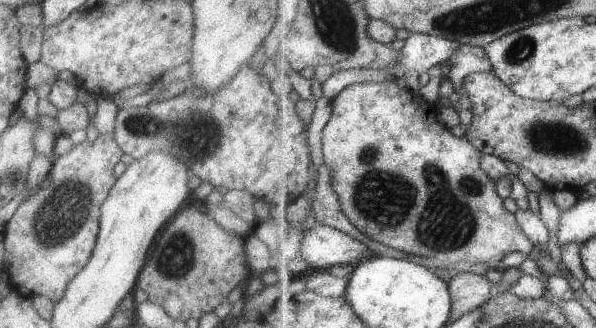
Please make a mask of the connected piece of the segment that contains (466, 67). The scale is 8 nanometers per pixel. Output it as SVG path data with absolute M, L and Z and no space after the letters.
M461 44L458 53L454 53L449 61L450 70L446 76L450 79L456 92L461 95L466 94L465 88L462 85L465 75L474 72L492 72L490 58L486 55L486 50L480 46Z

